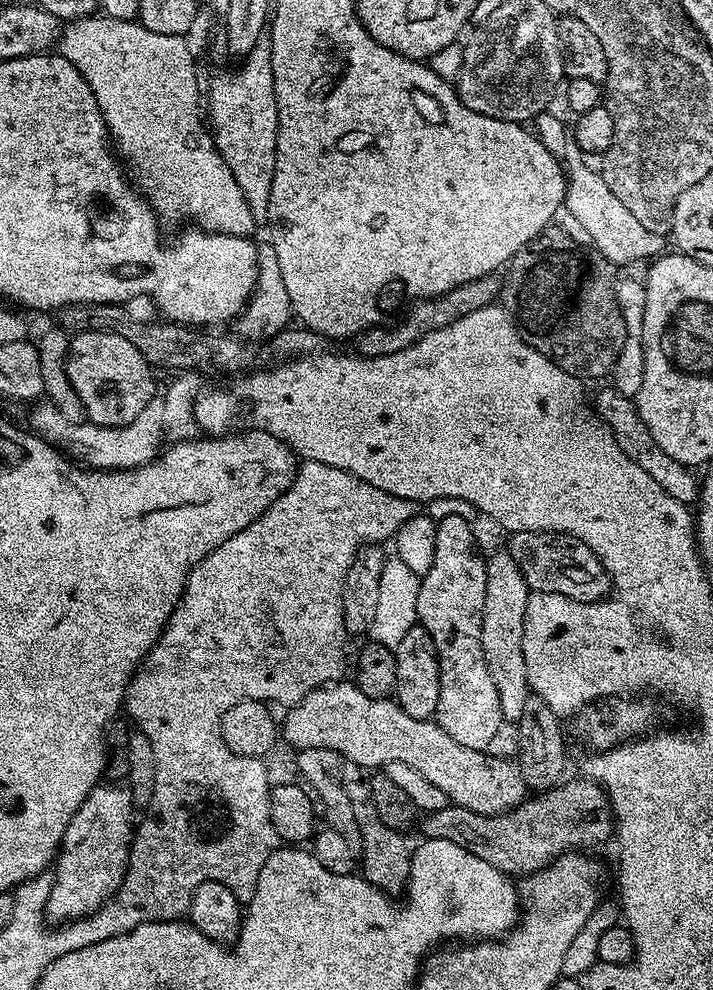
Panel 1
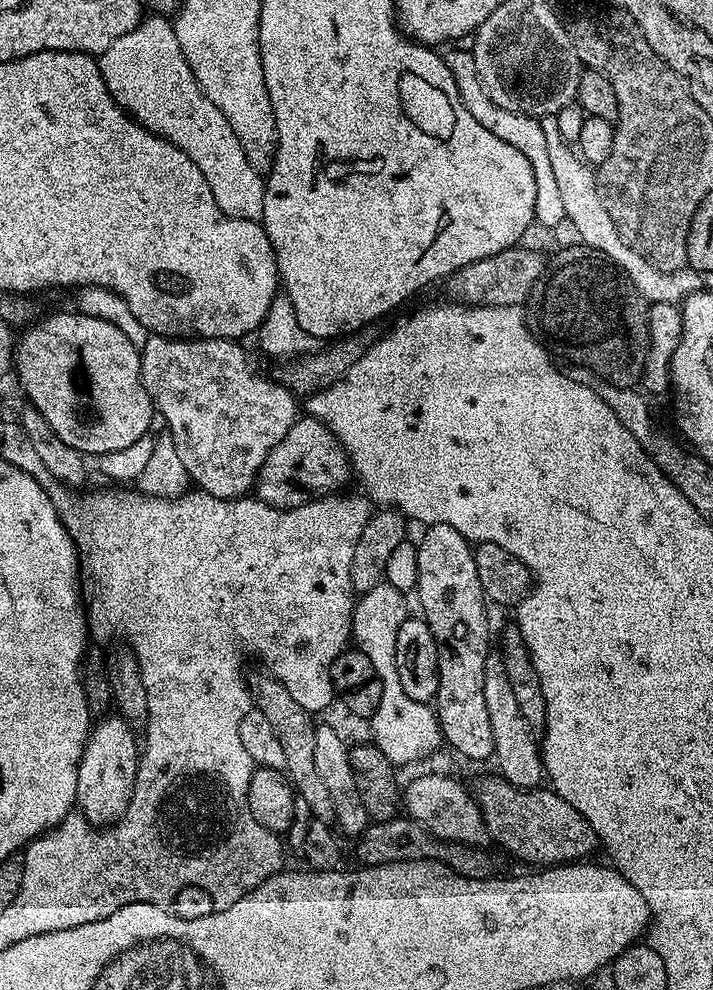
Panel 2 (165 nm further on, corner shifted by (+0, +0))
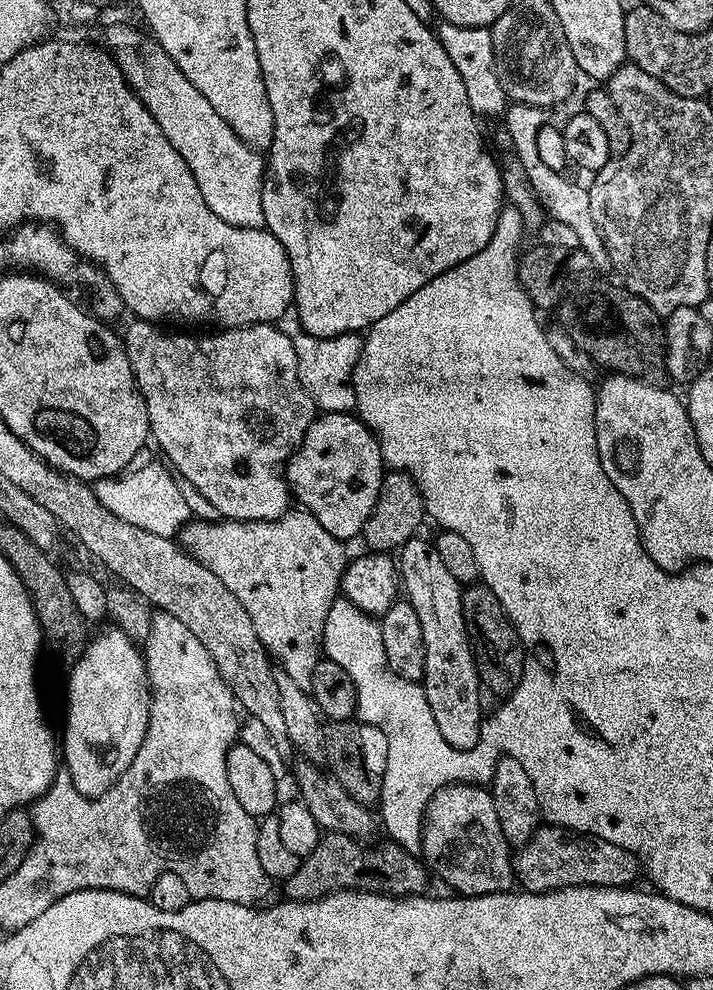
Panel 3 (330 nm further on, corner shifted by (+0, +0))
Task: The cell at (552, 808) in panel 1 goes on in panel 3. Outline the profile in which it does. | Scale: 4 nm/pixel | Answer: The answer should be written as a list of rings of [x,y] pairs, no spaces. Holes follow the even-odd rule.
[[[330,832],[321,835],[318,846],[310,850],[308,856],[303,857],[301,864],[290,874],[290,878],[283,881],[283,895],[290,900],[306,900],[318,896],[325,896],[327,892],[338,892],[341,889],[358,892],[381,892],[387,896],[407,896],[420,894],[430,881],[430,872],[427,867],[413,853],[407,852],[402,846],[391,842],[376,844],[371,848],[368,842],[361,842],[355,836],[347,836],[341,832]]]

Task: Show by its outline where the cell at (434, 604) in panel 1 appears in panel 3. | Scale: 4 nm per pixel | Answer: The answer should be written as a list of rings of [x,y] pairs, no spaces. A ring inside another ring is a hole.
[[[420,539],[408,540],[398,550],[399,583],[403,595],[418,613],[418,622],[422,622],[422,642],[426,650],[422,690],[429,710],[434,713],[434,726],[450,746],[465,752],[480,741],[482,685],[464,621],[462,585],[446,570],[442,558],[438,558],[435,543],[431,539]]]

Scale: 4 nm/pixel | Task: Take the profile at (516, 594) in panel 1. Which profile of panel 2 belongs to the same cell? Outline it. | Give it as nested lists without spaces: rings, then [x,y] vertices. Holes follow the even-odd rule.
[[[489,651],[484,667],[484,681],[482,682],[482,695],[486,698],[486,710],[490,713],[490,731],[494,734],[494,764],[497,764],[499,775],[508,780],[515,788],[535,788],[545,779],[544,762],[540,759],[540,744],[532,737],[533,725],[522,715],[518,701],[514,698],[514,690],[506,678],[506,666],[502,666],[499,651]]]

